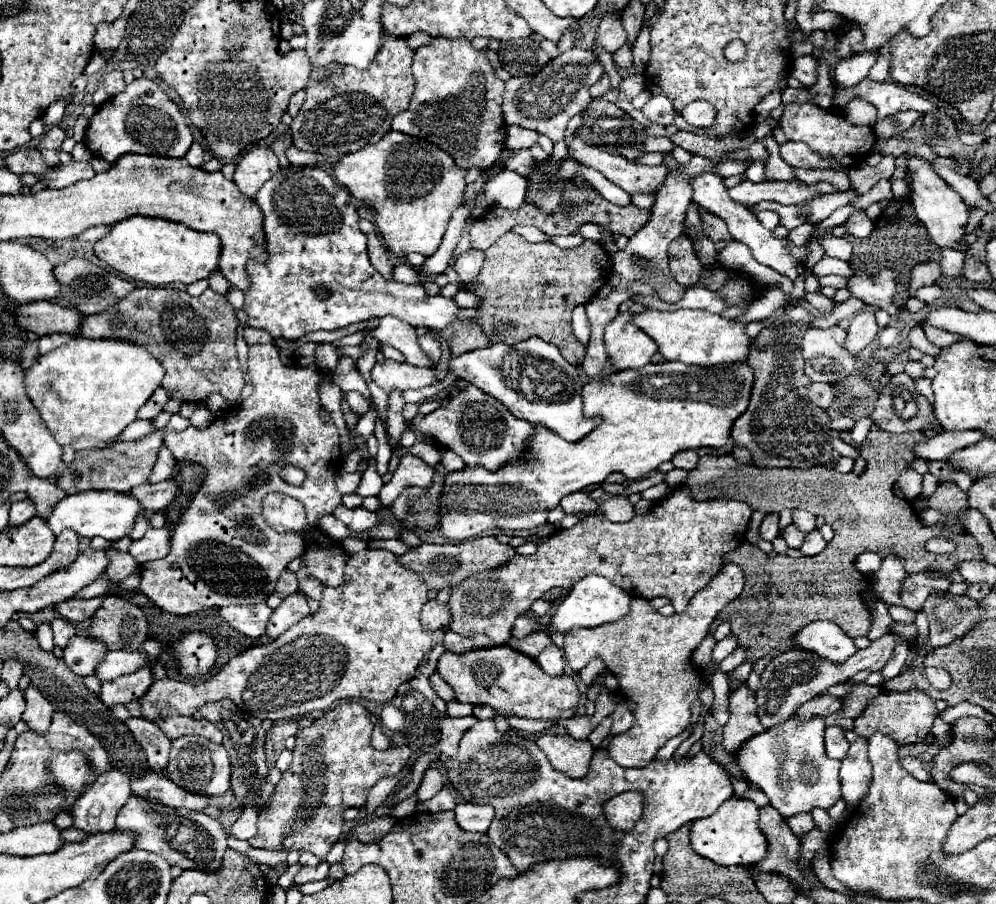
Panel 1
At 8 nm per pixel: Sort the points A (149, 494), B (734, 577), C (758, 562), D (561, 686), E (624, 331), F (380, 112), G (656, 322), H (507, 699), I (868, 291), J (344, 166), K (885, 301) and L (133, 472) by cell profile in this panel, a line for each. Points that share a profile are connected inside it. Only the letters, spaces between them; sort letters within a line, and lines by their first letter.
A
B
C
D H
E
F
G
I K
J
L

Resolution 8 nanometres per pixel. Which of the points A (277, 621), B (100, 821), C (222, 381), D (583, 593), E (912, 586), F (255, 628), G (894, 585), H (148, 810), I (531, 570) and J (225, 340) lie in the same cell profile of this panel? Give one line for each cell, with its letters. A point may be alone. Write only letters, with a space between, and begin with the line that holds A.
A
B
C J
D
E
F
G
H
I

